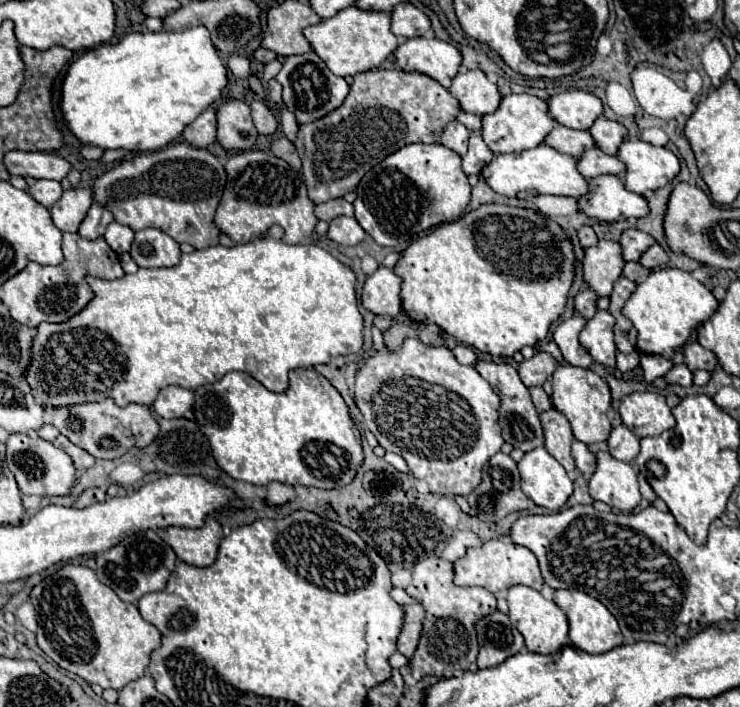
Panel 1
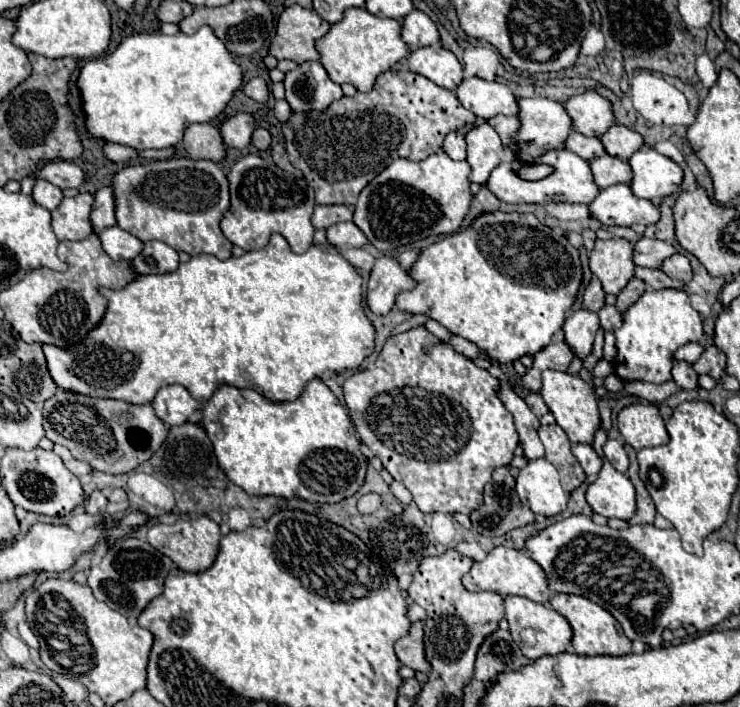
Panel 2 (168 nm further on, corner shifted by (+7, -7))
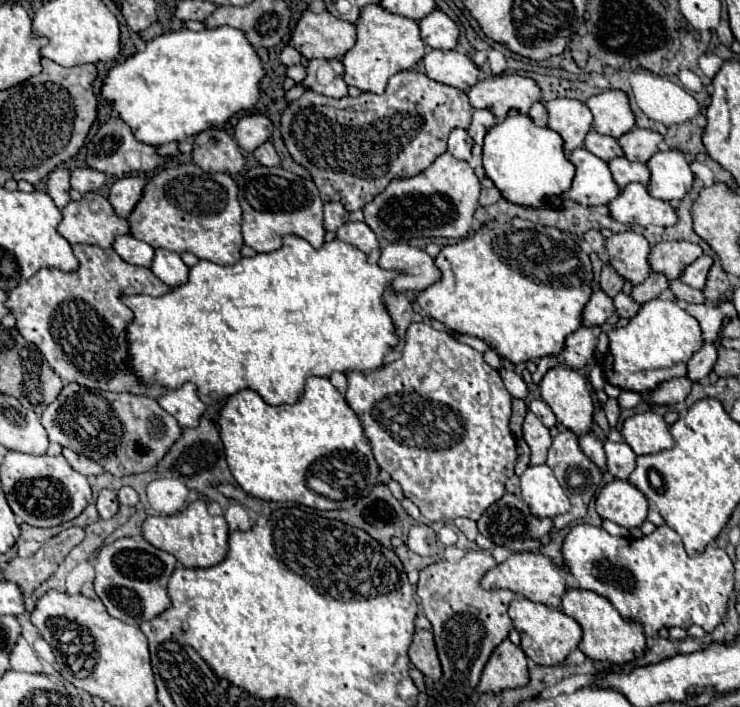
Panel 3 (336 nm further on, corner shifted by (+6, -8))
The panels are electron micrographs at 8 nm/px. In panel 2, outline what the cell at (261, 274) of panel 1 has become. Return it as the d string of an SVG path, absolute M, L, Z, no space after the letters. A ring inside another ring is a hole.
M272 234L270 242L262 250L246 252L240 258L218 260L216 256L210 256L210 254L192 256L190 262L182 262L176 272L146 274L146 276L136 274L134 280L130 284L126 284L124 288L120 288L120 290L100 288L100 294L108 300L108 306L106 306L106 312L100 320L100 324L96 328L92 328L92 332L88 332L78 344L72 344L72 348L42 344L46 362L48 362L48 372L60 390L80 392L84 396L96 396L96 398L116 398L116 400L124 400L128 404L148 404L154 400L156 392L168 384L184 386L196 400L208 400L218 386L230 384L236 388L252 388L272 402L286 402L286 400L296 400L302 394L304 384L308 380L320 378L326 370L338 372L338 370L346 370L346 368L358 368L362 364L362 360L374 348L374 326L370 324L370 320L366 318L366 314L360 306L362 278L352 268L352 264L338 254L326 252L322 246L310 246L308 252L294 254L294 252L290 252L288 242L280 234Z

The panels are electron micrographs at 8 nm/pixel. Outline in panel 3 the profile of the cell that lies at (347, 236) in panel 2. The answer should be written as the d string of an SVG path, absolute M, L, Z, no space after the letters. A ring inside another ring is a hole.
M345 223L337 231L337 239L361 249L363 253L371 253L373 249L379 249L377 235L373 233L373 229L369 229L367 223Z

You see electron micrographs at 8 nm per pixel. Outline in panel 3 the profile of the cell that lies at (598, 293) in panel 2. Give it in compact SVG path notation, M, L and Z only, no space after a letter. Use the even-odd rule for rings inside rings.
M605 263L603 271L601 271L601 289L609 297L615 297L623 289L623 283L625 283L625 279L609 263Z

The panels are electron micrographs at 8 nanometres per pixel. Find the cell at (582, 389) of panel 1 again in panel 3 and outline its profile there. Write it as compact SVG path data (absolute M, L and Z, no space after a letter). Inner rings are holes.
M565 365L551 367L543 375L539 391L541 399L567 429L575 435L589 433L593 425L593 399L583 375Z

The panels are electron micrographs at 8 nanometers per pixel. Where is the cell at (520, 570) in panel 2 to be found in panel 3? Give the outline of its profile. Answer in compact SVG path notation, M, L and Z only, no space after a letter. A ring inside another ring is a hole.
M513 553L507 557L507 561L499 563L495 569L491 569L483 579L481 579L483 589L509 589L517 595L527 597L529 601L543 603L549 607L559 609L561 607L561 597L567 591L565 579L559 571L559 567L553 563L551 557L543 553Z

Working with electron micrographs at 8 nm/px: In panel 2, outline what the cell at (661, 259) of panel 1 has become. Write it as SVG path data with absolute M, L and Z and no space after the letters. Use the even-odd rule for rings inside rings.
M676 252L672 254L668 260L664 260L664 264L660 264L660 270L664 274L668 274L670 278L674 280L682 280L682 282L688 282L692 278L692 268L690 268L690 262L684 254Z

